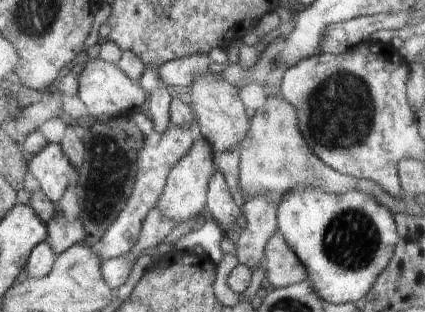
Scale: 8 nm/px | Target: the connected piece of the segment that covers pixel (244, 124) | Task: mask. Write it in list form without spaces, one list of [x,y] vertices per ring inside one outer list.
[[[209,70],[190,85],[190,106],[195,116],[196,132],[213,146],[216,153],[236,148],[248,132],[251,120],[238,92],[238,88]]]

